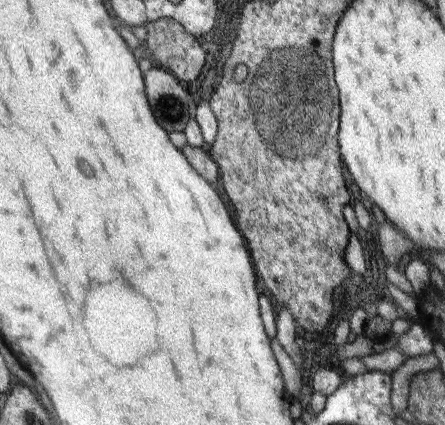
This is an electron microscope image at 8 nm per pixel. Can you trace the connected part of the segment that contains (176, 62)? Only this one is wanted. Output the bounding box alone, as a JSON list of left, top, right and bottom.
[146,17,206,82]

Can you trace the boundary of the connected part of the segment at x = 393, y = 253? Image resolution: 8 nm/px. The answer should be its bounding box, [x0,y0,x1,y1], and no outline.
[378,220,414,266]

